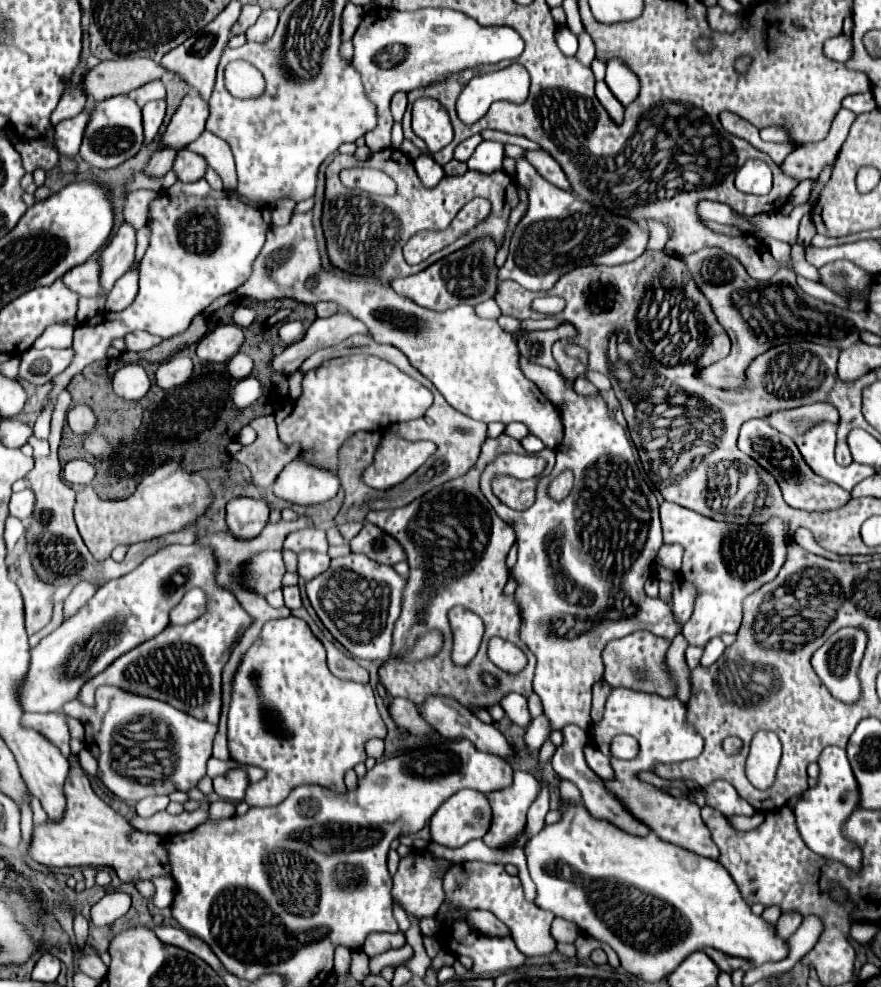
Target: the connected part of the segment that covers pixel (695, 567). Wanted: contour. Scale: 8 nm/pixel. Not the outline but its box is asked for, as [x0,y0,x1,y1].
[660,502,788,648]

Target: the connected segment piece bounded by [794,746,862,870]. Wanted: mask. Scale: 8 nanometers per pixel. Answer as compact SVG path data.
M826 746L818 758L818 766L820 766L820 776L818 776L816 786L804 790L794 806L798 832L804 840L804 844L812 852L838 860L838 862L844 862L844 864L850 864L852 870L858 870L860 860L862 860L860 848L856 850L856 846L850 840L846 840L840 832L842 822L852 814L852 810L858 808L858 802L860 802L858 784L852 774L852 768L848 764L846 750L838 746Z

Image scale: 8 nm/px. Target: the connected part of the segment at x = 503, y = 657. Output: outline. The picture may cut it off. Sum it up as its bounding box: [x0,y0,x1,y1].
[488,638,528,672]

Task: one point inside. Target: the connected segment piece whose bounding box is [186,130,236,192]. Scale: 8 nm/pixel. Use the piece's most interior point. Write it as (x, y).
(215, 150)

